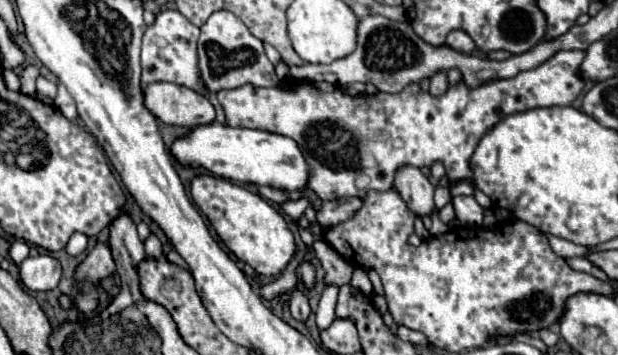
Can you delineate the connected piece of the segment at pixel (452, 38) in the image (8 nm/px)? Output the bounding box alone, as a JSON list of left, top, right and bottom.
[445,30,475,54]

